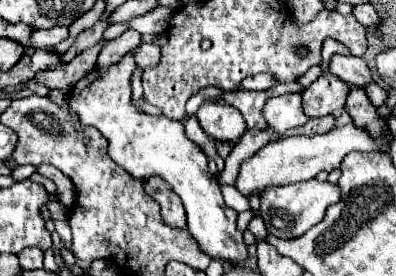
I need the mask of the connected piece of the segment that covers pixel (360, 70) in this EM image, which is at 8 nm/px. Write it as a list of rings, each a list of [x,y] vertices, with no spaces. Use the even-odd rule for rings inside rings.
[[[333,55],[329,61],[329,71],[341,81],[357,87],[365,87],[371,81],[371,73],[361,57],[355,55]]]

